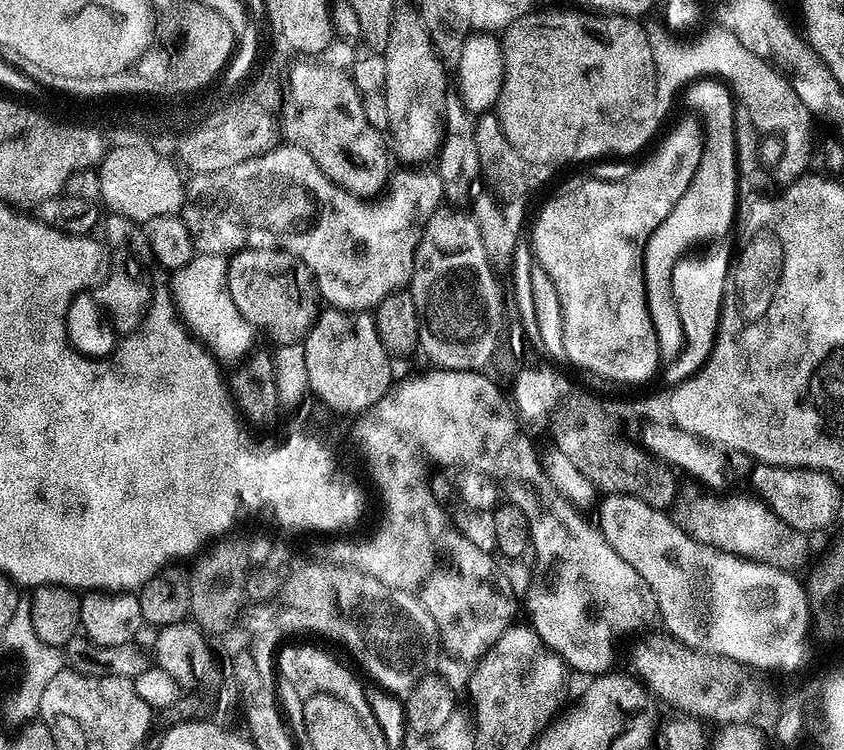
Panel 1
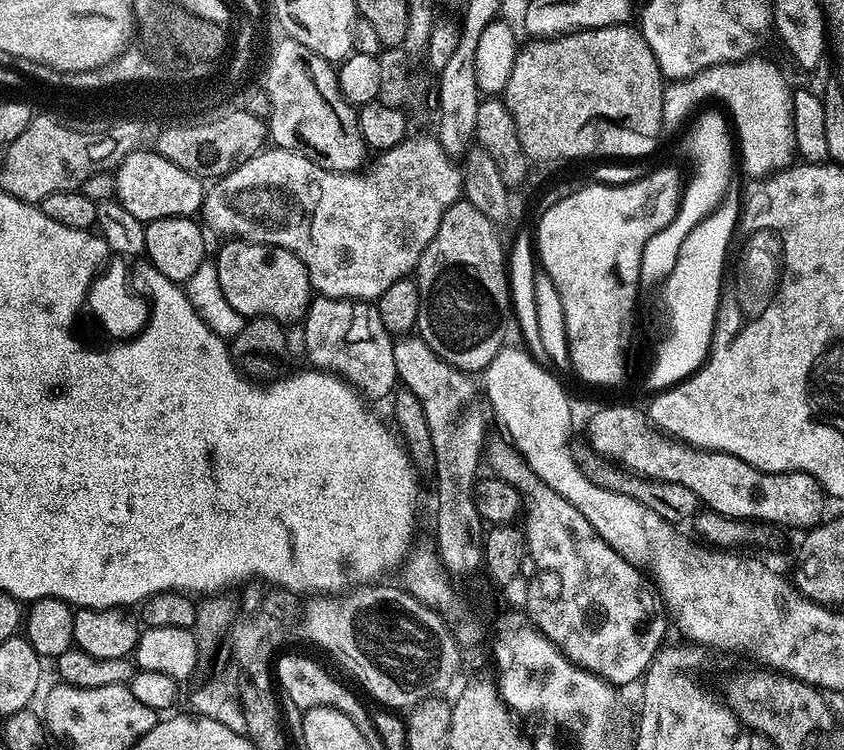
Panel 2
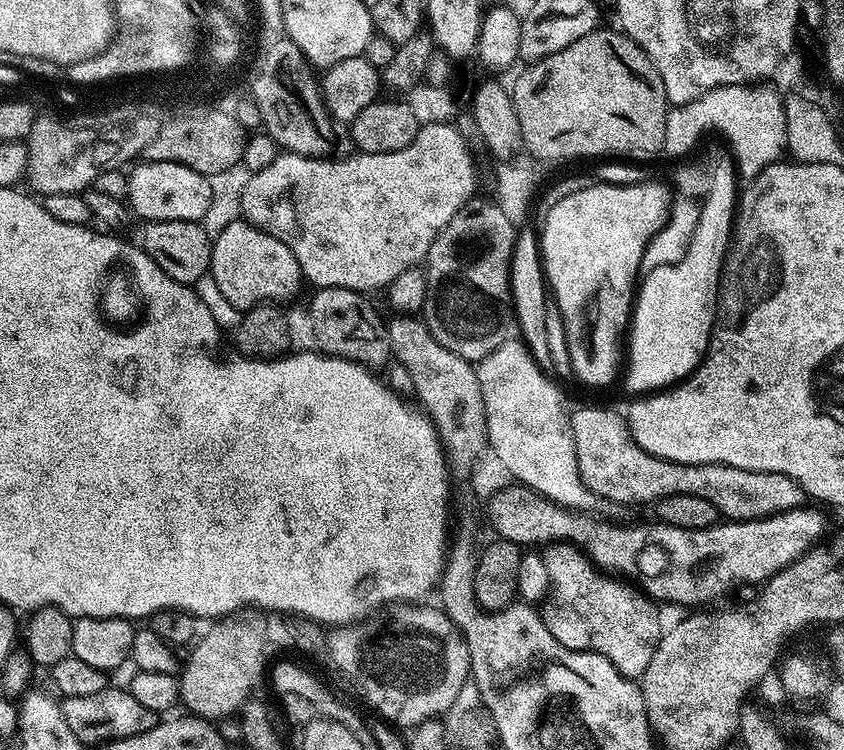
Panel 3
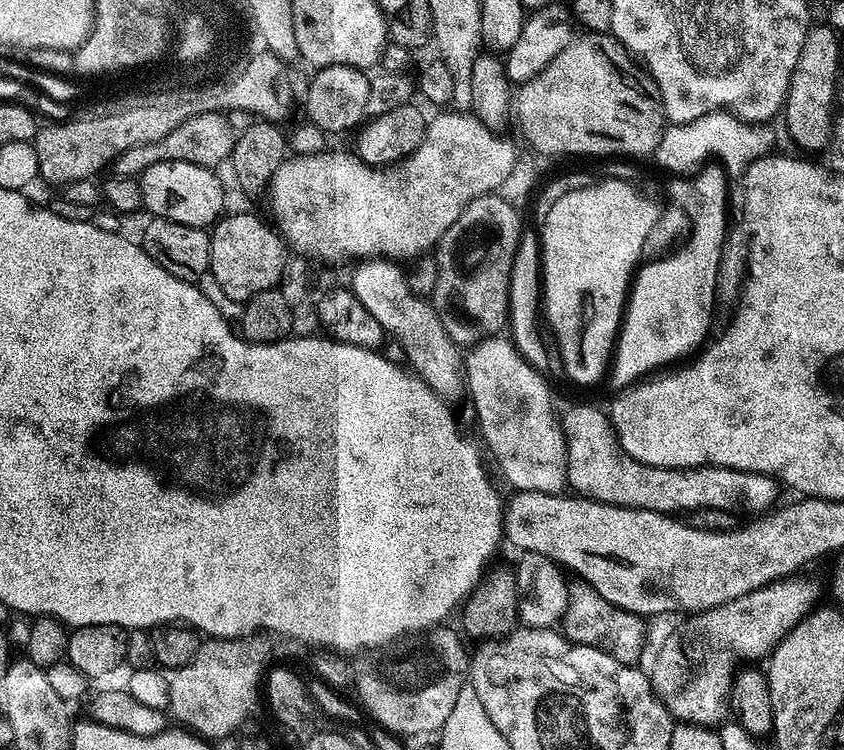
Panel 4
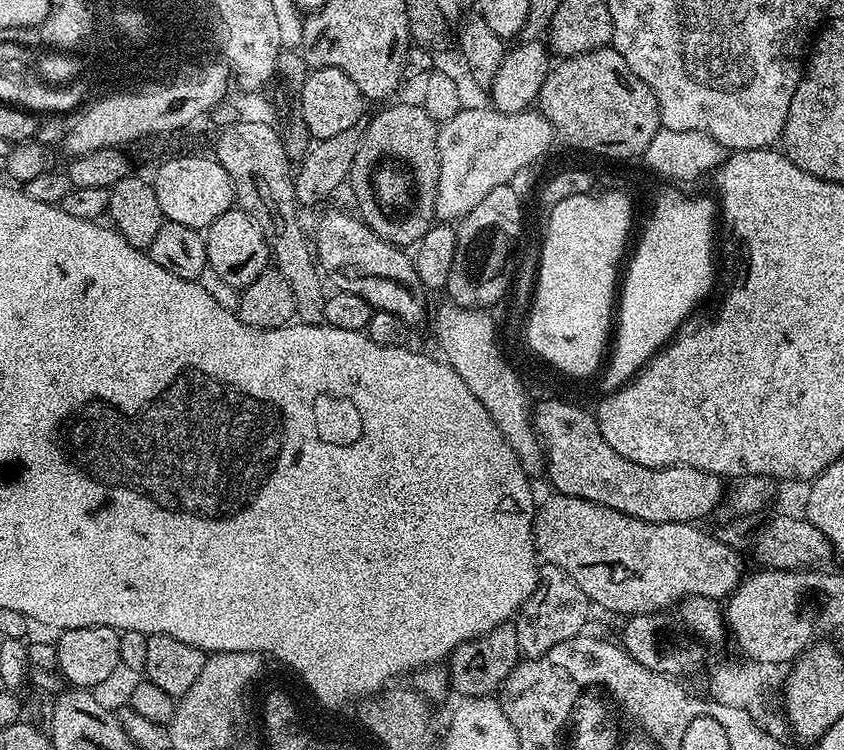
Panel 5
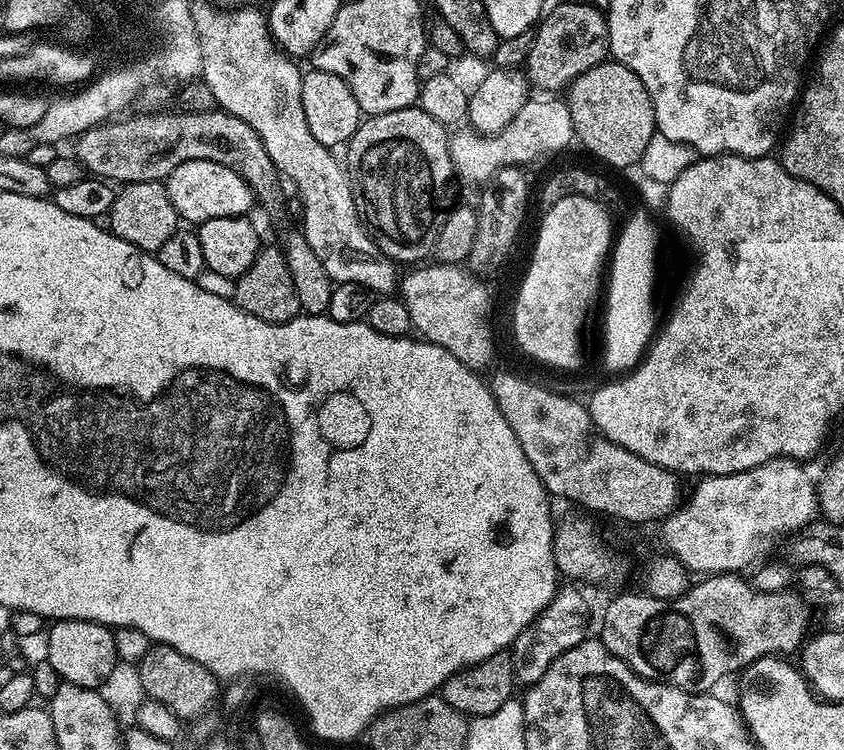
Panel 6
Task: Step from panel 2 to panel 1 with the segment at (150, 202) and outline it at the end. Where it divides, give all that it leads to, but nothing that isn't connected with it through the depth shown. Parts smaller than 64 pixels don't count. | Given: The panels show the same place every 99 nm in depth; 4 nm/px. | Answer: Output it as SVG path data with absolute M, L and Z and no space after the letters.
M147 151L116 152L112 160L98 167L100 173L100 200L111 211L122 214L126 218L137 222L147 222L150 218L170 216L179 213L185 207L186 195L184 196L184 180L180 177L181 169L171 159L153 154Z

